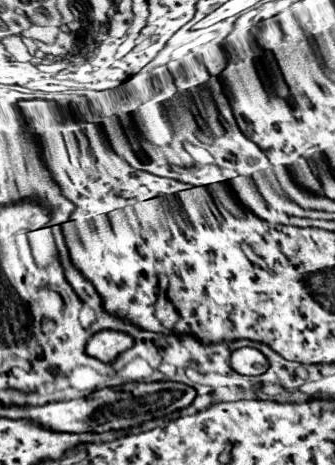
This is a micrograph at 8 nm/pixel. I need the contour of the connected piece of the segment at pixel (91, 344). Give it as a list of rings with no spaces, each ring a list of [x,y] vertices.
[[[103,330],[103,332],[97,332],[95,336],[91,336],[91,340],[87,342],[87,354],[101,362],[111,364],[121,352],[125,352],[133,344],[135,344],[135,338],[125,332]]]

